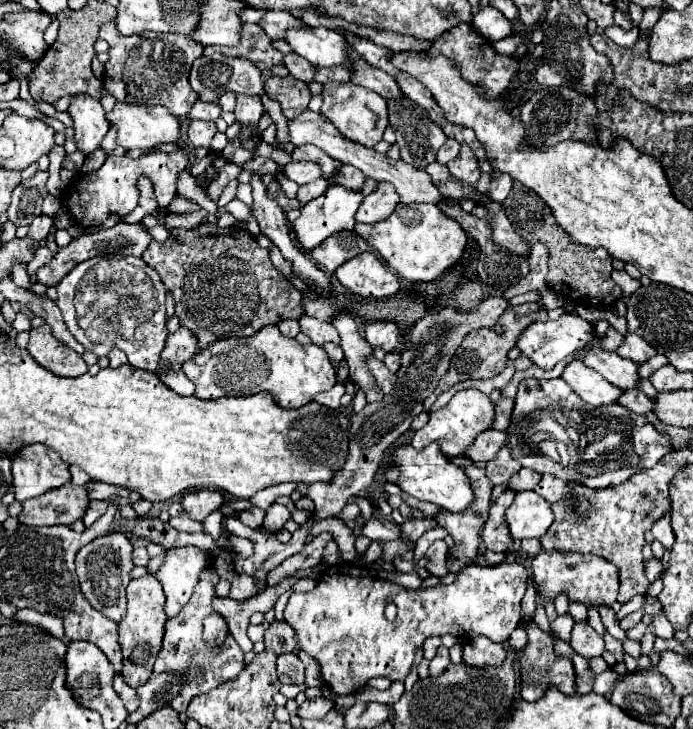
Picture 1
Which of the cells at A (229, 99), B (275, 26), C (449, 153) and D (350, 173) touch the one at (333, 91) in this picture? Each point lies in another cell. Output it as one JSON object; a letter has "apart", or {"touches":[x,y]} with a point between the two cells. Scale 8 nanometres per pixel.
{"A":"apart","B":"apart","C":"apart","D":"apart"}

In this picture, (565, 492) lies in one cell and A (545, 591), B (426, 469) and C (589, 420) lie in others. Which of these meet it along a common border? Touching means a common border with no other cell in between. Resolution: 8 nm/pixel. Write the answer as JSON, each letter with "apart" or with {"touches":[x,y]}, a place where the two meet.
{"A":"apart","B":"apart","C":{"touches":[557,477]}}

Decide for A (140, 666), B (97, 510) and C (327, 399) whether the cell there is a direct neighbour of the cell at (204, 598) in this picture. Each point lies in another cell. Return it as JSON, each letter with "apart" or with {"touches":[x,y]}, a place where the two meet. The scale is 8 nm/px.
{"A":{"touches":[161,646]},"B":"apart","C":"apart"}

